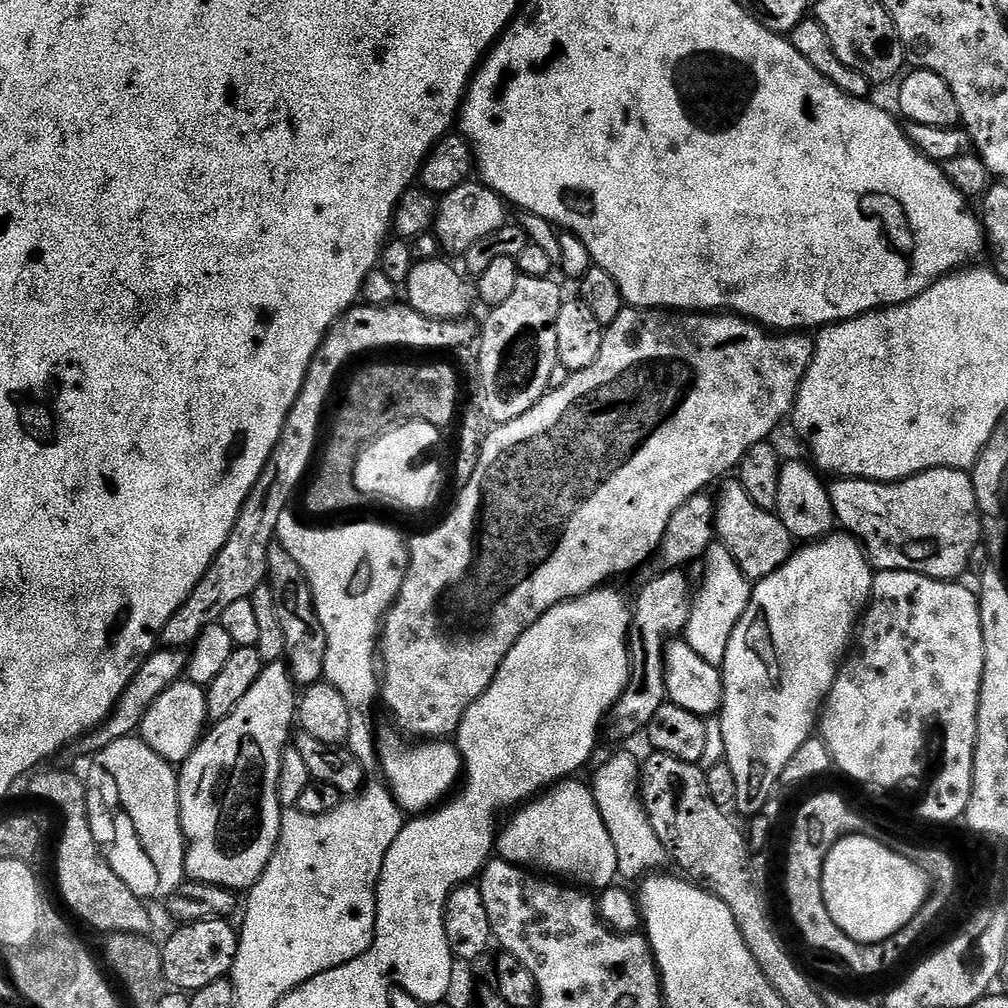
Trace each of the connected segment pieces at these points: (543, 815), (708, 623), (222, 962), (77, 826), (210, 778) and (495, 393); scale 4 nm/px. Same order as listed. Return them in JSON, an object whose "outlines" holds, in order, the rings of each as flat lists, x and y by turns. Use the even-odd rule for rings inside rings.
{"outlines":[[[562,780,515,809,510,816,512,821,499,829,495,851,506,862,575,882,588,890,611,888,618,880,618,854,614,842,610,842,606,822,598,814,598,802,594,802,591,787,578,781]],[[713,546,703,557,704,577,698,580,698,591,695,593,690,618,686,629,688,645,706,662,717,666,723,665,726,658,726,646,730,642,730,634,734,634,734,626,746,614,746,606,752,597,753,585,738,570,738,562,730,554,730,550]],[[207,920,185,924,177,929,177,932,162,944,164,978,173,989,191,994,202,986,210,986,210,982,225,979,231,973,240,938,237,929,229,921]],[[60,768,44,771,37,771,31,777,32,792,38,799,53,804,64,815,64,833,60,836,60,849,56,852,56,880,60,883,65,902,72,907,74,915,81,916,90,927,97,928,103,934,133,932,136,936,142,936,151,933,149,905,134,895,122,878,118,878,105,853,103,856,96,845,92,820,88,817,88,792,83,782,74,773,63,772]],[[287,663,265,664,258,682,250,686,246,698,242,698,224,720,215,721,205,731,190,758,179,765,180,825,186,845,184,871,189,881,233,890,250,890,260,881,280,837,282,809,278,798,278,774,282,754,289,747,294,732,297,703,298,688,292,683]],[[543,276,518,278,518,286,514,286,514,294,502,302,502,306,491,309,484,320,484,328,479,329,480,344,480,408,492,419,493,425,505,424,530,410,553,387,552,375,558,372,558,310,562,303,560,288,555,279]]]}

